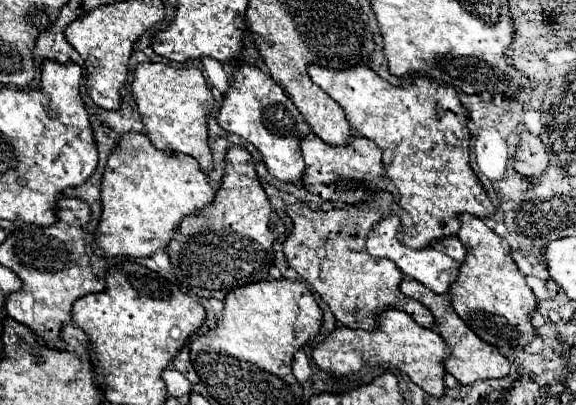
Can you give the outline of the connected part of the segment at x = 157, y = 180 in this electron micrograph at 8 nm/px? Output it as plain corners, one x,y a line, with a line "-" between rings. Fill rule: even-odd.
129,132
117,142
117,148
111,152
105,164
105,172
101,178
101,220
97,224
97,246
109,258
143,258
153,256
157,250
165,250
179,222
199,208
211,204
215,198
215,188
209,184
207,174
199,168
199,164
191,156
157,150
151,140
141,132

